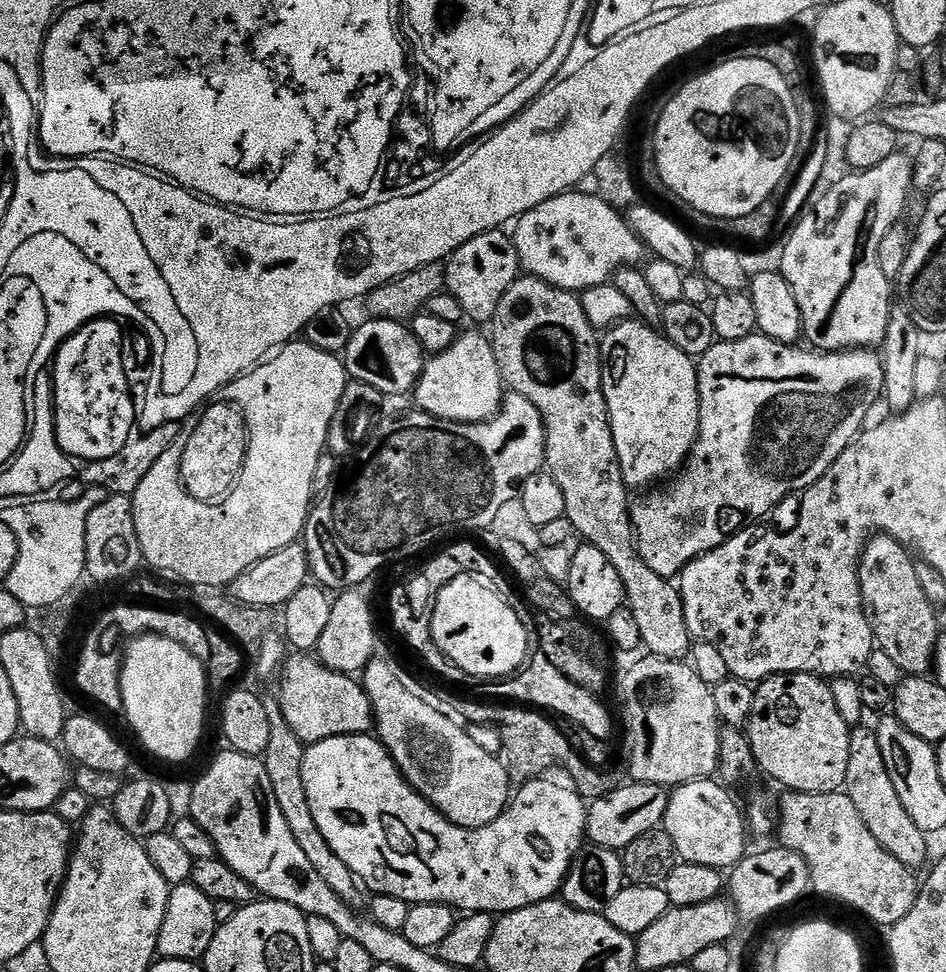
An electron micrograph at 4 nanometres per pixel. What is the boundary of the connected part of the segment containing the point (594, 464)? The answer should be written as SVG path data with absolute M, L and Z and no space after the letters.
M527 274L521 275L510 286L510 290L506 290L506 294L502 294L502 302L498 302L498 310L492 315L490 321L490 339L492 341L492 349L496 355L498 362L498 370L500 377L504 380L505 385L511 391L522 394L522 398L526 398L534 404L538 410L538 414L542 414L542 422L546 430L546 451L544 458L546 461L547 471L554 478L554 482L558 482L559 488L562 490L562 498L566 502L564 507L564 515L567 523L572 523L572 528L581 537L581 541L598 546L598 550L602 550L602 554L606 554L606 558L610 558L610 563L614 566L614 570L618 570L618 575L622 577L622 586L624 587L624 599L626 601L627 611L634 614L634 622L638 622L638 634L643 647L647 649L651 655L660 656L664 660L683 661L689 655L694 641L688 627L686 626L686 610L682 606L682 598L680 597L679 587L669 577L654 574L654 570L650 570L646 566L643 558L640 556L640 549L636 546L634 533L632 531L632 520L630 517L630 489L624 483L622 478L622 470L618 462L618 454L612 448L612 431L610 430L610 422L608 421L608 407L606 406L606 398L602 390L602 366L600 365L600 341L597 329L592 327L592 323L586 318L585 311L582 310L582 302L579 295L574 292L567 292L558 286L550 286L550 282L542 282L538 278Z

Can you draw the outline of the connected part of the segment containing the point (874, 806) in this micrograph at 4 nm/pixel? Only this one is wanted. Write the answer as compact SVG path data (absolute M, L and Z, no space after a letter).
M867 724L855 725L851 730L849 765L846 768L844 791L858 809L858 814L866 822L867 829L878 839L879 844L894 858L913 870L927 863L926 835L906 813L902 800L897 796L897 788L889 776L889 768L896 761L897 743L886 742L878 737L875 729Z

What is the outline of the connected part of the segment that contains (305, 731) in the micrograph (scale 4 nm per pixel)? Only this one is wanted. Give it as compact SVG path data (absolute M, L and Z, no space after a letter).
M296 654L285 663L279 680L278 707L290 730L294 730L305 745L317 744L335 736L358 736L373 731L372 707L359 679L330 670L311 655Z

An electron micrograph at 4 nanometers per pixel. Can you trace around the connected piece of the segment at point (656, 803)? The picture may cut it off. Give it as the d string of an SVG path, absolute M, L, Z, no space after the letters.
M628 782L625 788L616 788L605 796L600 796L596 801L591 801L588 809L588 831L587 839L597 848L615 848L622 850L634 842L634 838L642 838L642 834L655 832L663 825L664 815L668 809L669 793L661 788L659 784L638 784Z

